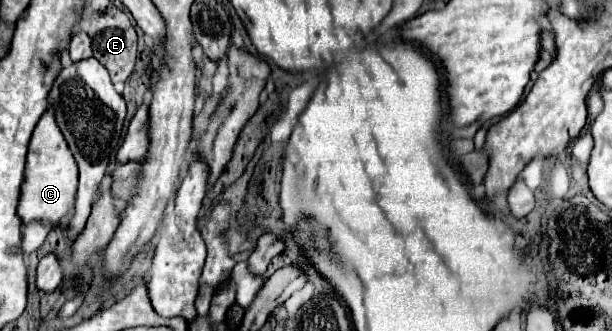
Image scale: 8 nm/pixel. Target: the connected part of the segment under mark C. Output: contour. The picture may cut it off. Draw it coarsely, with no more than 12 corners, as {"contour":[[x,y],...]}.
{"contour":[[47,108],[33,130],[19,216],[61,224],[77,164]]}

